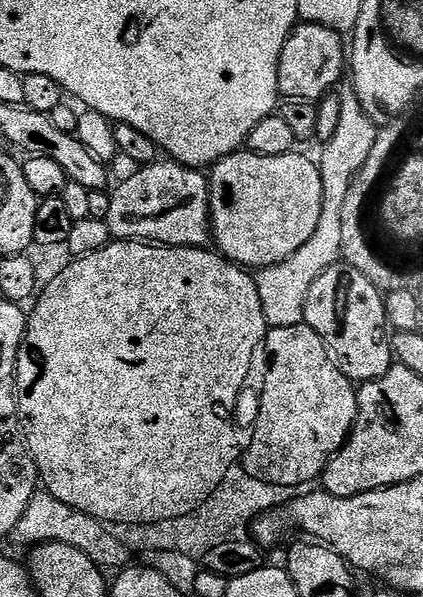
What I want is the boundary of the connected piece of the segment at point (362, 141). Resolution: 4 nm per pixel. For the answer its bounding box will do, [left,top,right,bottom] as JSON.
[255,87,379,327]

